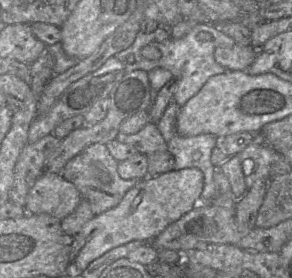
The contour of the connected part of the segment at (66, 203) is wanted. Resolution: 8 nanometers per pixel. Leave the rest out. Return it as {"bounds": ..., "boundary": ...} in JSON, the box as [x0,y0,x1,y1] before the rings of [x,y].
{"bounds":[25,173,81,220],"boundary":[[[43,173],[31,188],[25,208],[31,214],[48,214],[62,220],[77,208],[81,200],[75,185],[60,173]]]}

